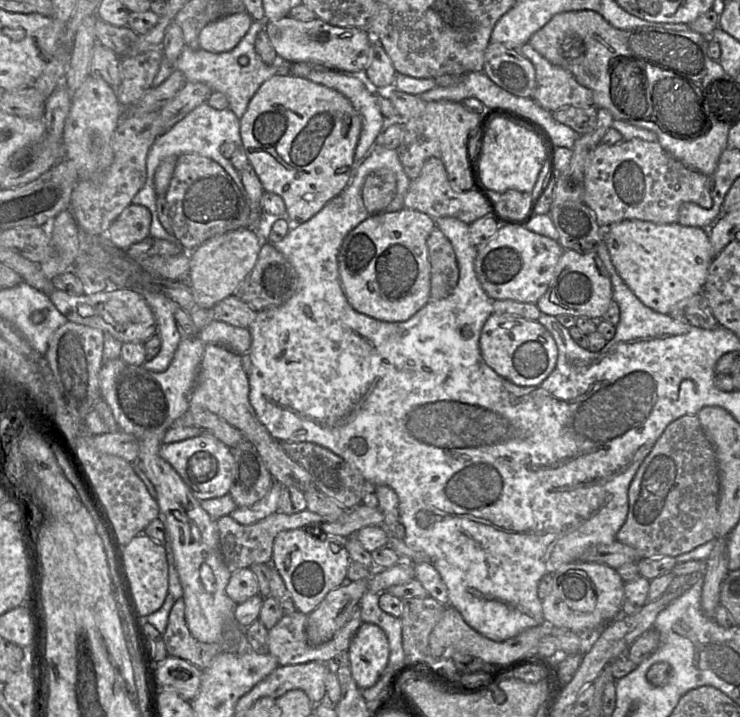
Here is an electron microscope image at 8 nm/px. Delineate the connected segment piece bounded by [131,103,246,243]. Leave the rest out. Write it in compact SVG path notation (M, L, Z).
M202 103L182 120L177 122L169 130L158 136L149 149L146 158L146 178L142 188L135 194L132 199L132 204L142 205L146 207L151 213L150 236L153 238L168 240L173 243L178 243L178 240L165 231L162 227L156 208L156 193L154 187L155 171L160 163L167 157L180 156L182 154L199 154L201 156L212 159L217 162L229 174L235 185L239 186L240 191L245 194L245 188L242 184L240 172L238 172L230 160L225 158L219 151L221 144L225 142L232 142L237 147L241 146L240 136L240 119L229 108L224 110L216 110L207 103Z

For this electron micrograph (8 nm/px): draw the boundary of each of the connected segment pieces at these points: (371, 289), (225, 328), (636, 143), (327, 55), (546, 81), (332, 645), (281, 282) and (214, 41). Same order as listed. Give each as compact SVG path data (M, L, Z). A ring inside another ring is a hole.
M403 208L396 212L381 212L377 214L371 214L368 216L368 218L366 218L358 226L351 230L345 237L338 253L338 271L340 276L340 283L348 303L356 311L384 322L403 322L414 316L430 300L431 265L429 262L427 239L435 227L435 220L427 214L416 210Z
M213 320L198 332L198 338L206 344L218 344L242 355L251 347L248 328L235 327L222 321Z
M634 138L615 145L600 143L588 155L583 202L594 212L599 226L607 228L627 219L656 224L678 223L682 204L693 202L709 209L713 199L709 176L672 157L659 142Z
M287 16L277 21L265 21L265 32L277 53L278 60L282 62L315 62L348 74L366 70L370 62L372 37L365 28L333 26L318 17L310 21L299 21Z
M528 43L518 51L535 68L536 89L532 99L544 109L553 112L564 106L594 106L591 91L580 85L570 72L550 63Z
M356 606L348 622L340 628L329 641L318 646L311 646L308 643L305 631L306 623L307 615L295 611L294 613L284 615L281 620L268 631L269 653L276 657L279 665L301 664L311 661L330 663L338 653L348 650L351 639L363 621L360 606Z
M271 243L261 246L257 261L234 295L259 312L285 303L297 289L297 273L290 262Z
M246 11L221 18L201 30L199 45L211 53L231 51L246 35L253 21Z

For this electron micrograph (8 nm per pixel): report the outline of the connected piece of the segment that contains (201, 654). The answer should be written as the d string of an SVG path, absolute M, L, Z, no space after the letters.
M183 597L173 604L163 638L168 655L182 658L202 671L224 651L224 647L218 643L204 643L193 637L186 622Z

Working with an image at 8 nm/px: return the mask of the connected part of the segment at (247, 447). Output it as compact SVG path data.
M248 439L230 449L234 458L234 477L229 495L237 507L252 506L266 496L274 478Z

